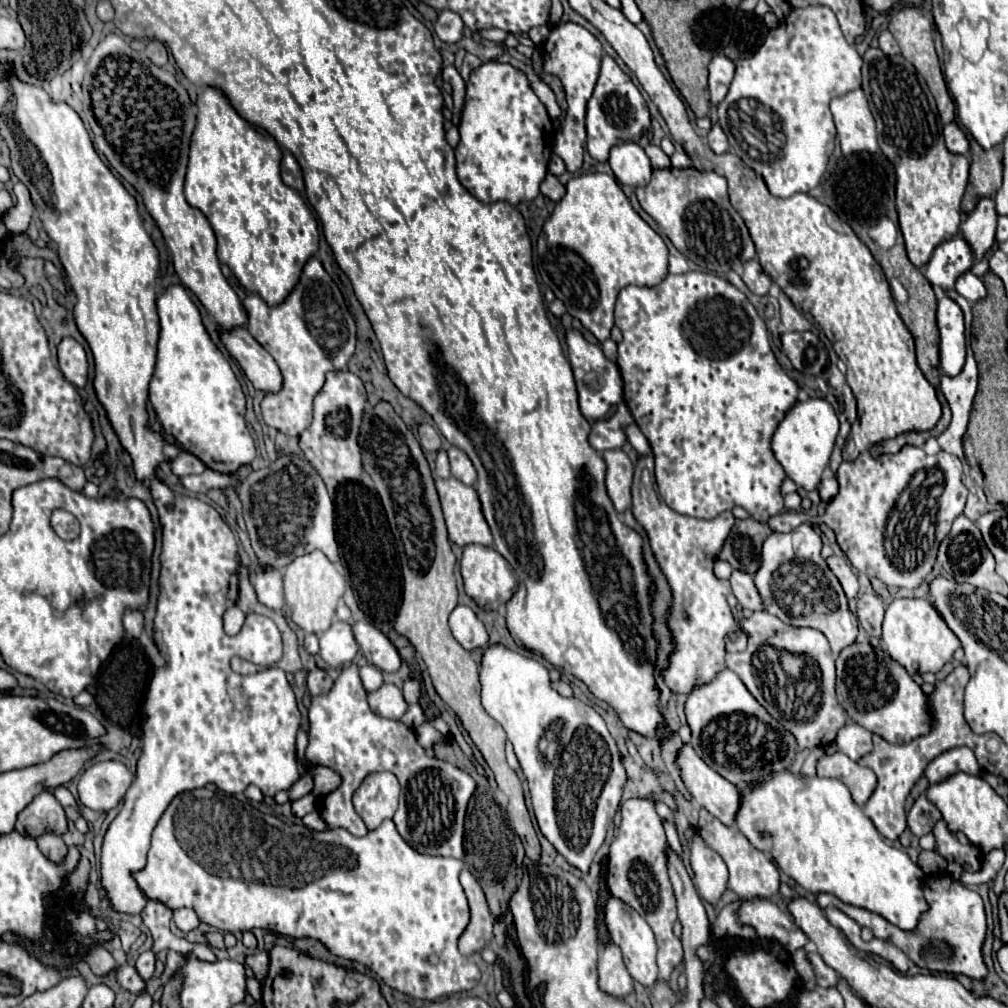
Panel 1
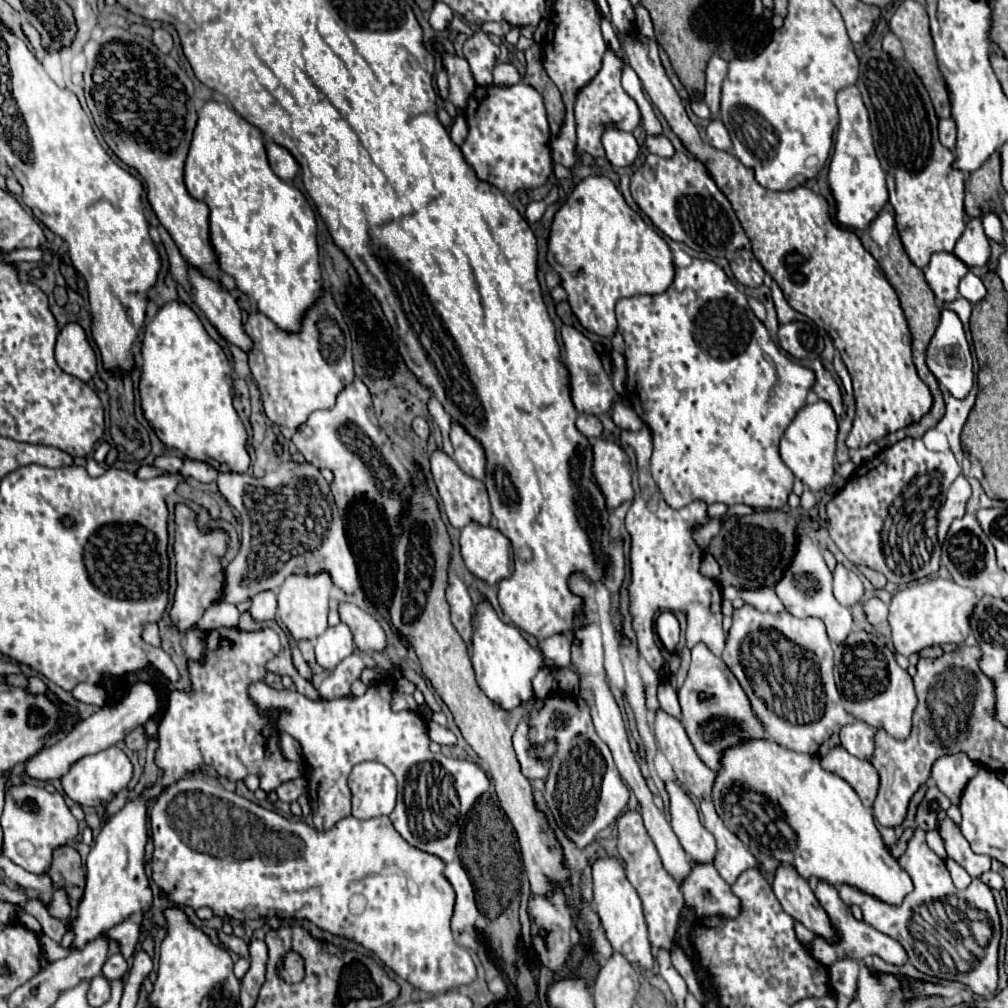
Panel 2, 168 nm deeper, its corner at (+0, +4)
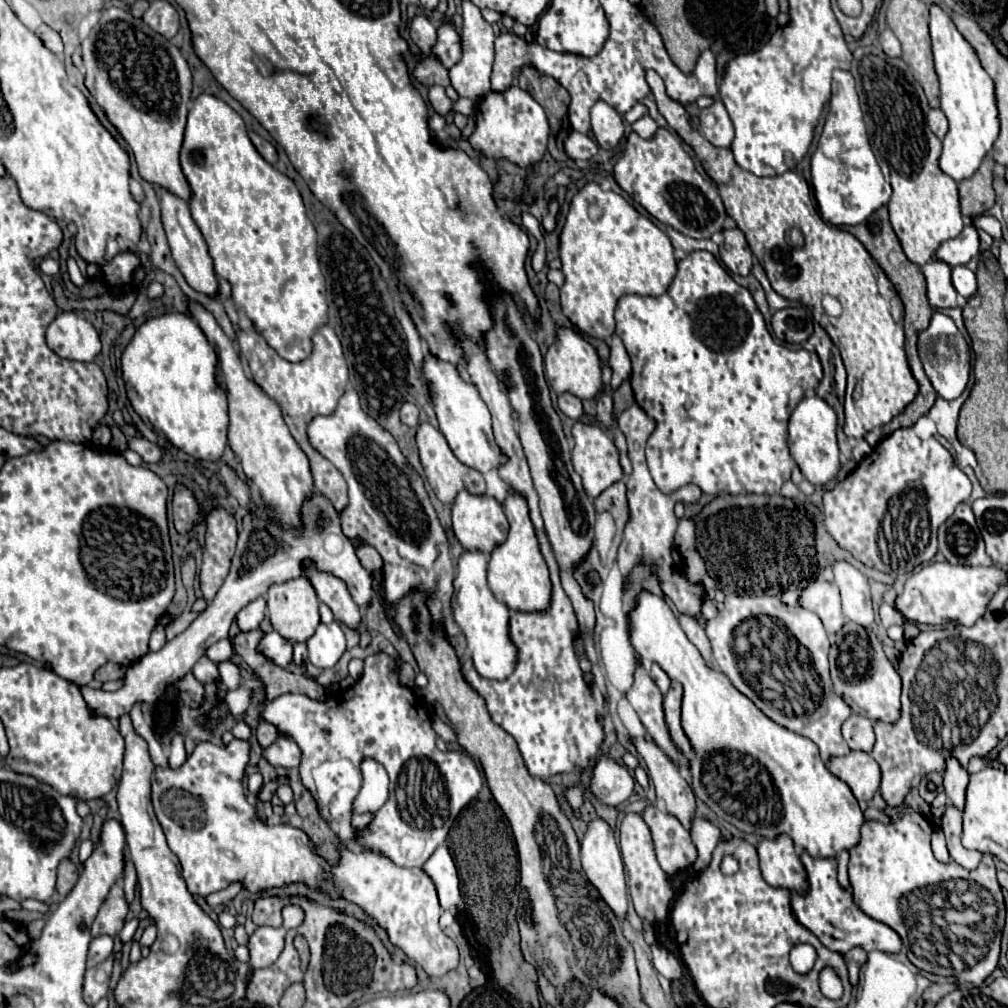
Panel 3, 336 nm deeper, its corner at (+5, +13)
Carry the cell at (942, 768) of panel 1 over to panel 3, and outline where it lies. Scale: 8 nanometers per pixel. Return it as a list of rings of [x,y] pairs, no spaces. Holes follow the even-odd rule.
[[[948,759],[948,767],[946,767],[946,773],[944,773],[944,789],[946,789],[950,803],[958,809],[964,809],[966,787],[968,787],[966,769],[956,759]]]

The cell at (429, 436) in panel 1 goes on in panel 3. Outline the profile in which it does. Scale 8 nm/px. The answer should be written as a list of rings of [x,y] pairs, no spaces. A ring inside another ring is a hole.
[[[404,403],[400,409],[400,421],[408,427],[416,427],[418,421],[418,407],[414,403]]]

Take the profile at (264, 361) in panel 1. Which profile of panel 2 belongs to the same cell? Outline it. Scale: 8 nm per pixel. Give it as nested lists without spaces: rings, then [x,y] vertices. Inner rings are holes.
[[[189,268],[191,282],[195,286],[195,304],[199,310],[207,316],[207,320],[217,328],[221,338],[227,344],[233,344],[241,348],[245,354],[253,352],[253,340],[251,336],[243,330],[241,322],[241,310],[235,302],[235,298],[219,284],[197,270]]]

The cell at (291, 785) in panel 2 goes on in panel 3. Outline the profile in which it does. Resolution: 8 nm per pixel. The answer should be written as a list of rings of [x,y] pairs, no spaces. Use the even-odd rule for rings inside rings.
[[[276,779],[276,781],[268,781],[268,783],[264,783],[262,791],[258,793],[258,799],[260,799],[260,801],[270,801],[272,795],[274,795],[274,791],[276,791],[276,787],[278,787],[280,783],[288,783],[288,781],[286,781],[286,779]]]

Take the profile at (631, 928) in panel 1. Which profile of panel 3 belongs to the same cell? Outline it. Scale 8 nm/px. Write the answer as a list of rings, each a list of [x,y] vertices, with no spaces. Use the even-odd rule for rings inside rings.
[[[594,817],[588,823],[588,829],[582,837],[580,843],[580,859],[582,859],[582,869],[588,877],[588,881],[600,891],[602,899],[612,907],[612,911],[616,913],[616,917],[622,921],[626,917],[628,911],[628,897],[626,897],[626,881],[624,881],[624,865],[622,865],[622,857],[614,839],[614,831],[612,827],[602,819],[602,817]]]

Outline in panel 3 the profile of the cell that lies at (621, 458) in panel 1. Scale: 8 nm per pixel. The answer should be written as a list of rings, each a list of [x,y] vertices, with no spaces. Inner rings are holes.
[[[576,421],[572,427],[572,437],[574,437],[572,465],[574,471],[582,477],[582,485],[588,497],[598,497],[606,487],[610,487],[612,483],[624,477],[622,467],[618,463],[618,449],[606,431],[602,431],[596,425],[586,425],[582,421]]]

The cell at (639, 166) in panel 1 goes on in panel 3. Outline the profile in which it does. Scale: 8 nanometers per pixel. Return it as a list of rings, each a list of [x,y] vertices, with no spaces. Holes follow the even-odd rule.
[[[596,101],[594,107],[590,109],[590,123],[592,123],[592,133],[596,141],[604,149],[616,147],[624,137],[622,117],[614,107],[610,107],[604,101]]]

